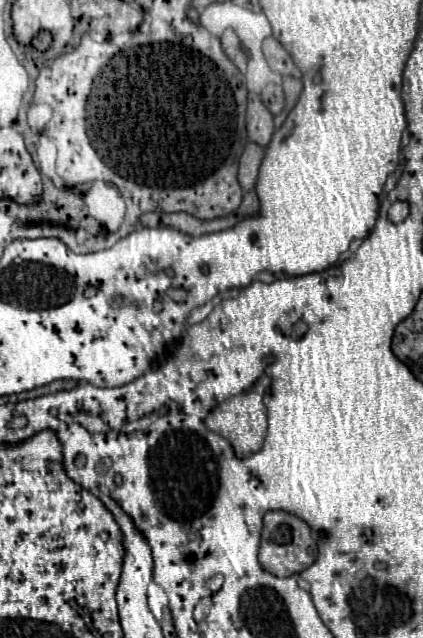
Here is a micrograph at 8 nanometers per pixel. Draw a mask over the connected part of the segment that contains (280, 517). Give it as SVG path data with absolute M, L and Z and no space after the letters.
M268 512L264 516L264 528L262 528L262 540L260 540L260 554L258 560L262 568L274 576L294 576L306 570L316 560L318 548L316 540L312 538L310 526L288 512Z

